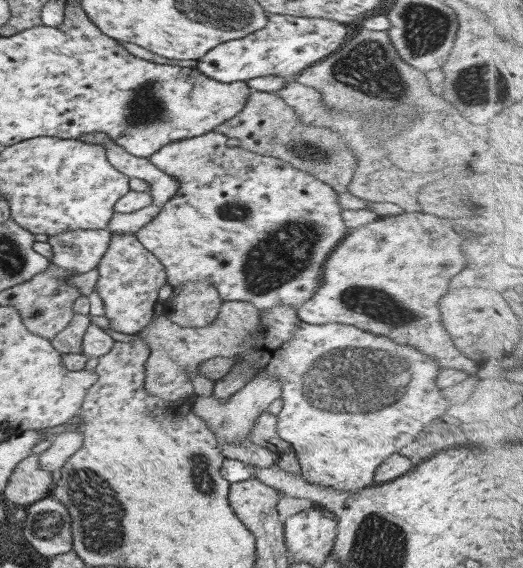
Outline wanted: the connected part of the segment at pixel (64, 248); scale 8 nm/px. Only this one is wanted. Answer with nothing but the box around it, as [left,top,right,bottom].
[49,229,111,273]

